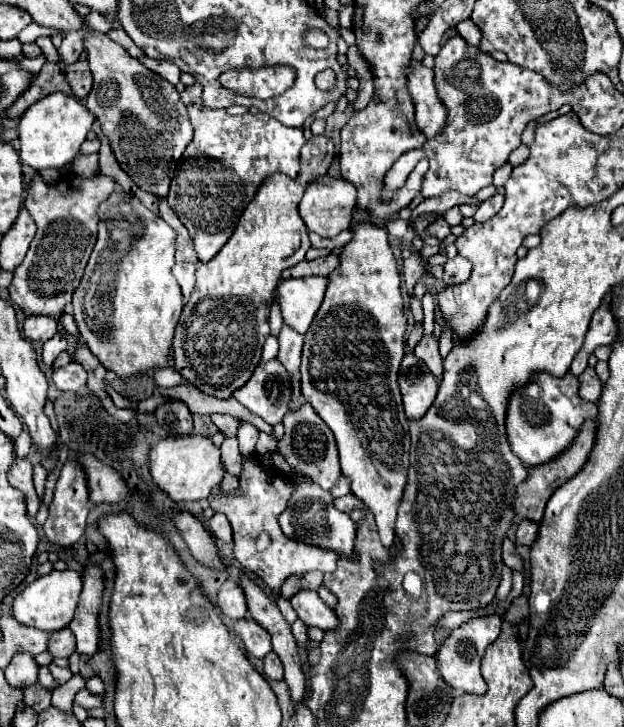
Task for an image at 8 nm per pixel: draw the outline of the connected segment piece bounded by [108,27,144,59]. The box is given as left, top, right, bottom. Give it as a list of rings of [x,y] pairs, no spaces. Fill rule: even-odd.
[[[114,27],[110,33],[108,33],[108,37],[110,39],[114,39],[116,43],[120,43],[132,57],[136,57],[136,59],[140,59],[140,57],[144,57],[144,51],[128,37],[128,33],[124,33],[124,29],[122,27]]]

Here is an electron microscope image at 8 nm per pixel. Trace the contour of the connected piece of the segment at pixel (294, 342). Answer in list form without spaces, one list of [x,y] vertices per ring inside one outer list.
[[[284,325],[282,331],[280,331],[280,337],[278,337],[278,343],[280,343],[280,351],[276,355],[276,361],[280,361],[284,365],[284,369],[288,371],[290,389],[292,389],[288,409],[298,411],[302,407],[302,403],[304,403],[302,393],[300,393],[300,371],[298,371],[304,337],[300,333],[296,333],[294,329],[288,329],[288,325]]]

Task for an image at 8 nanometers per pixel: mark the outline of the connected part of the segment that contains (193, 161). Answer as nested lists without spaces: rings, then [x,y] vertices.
[[[194,83],[180,95],[194,127],[194,139],[184,151],[170,183],[168,205],[188,229],[200,263],[210,261],[230,239],[240,213],[252,201],[258,185],[272,173],[298,177],[298,157],[306,143],[302,129],[286,127],[268,113],[232,117],[202,105],[202,85]]]

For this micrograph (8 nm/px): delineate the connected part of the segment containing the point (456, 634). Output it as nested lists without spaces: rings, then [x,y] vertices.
[[[498,615],[490,617],[480,617],[472,619],[458,629],[452,629],[448,639],[442,643],[438,651],[438,671],[442,679],[456,691],[460,693],[474,693],[474,695],[484,695],[486,693],[486,683],[480,675],[480,661],[484,657],[484,651],[488,645],[492,645],[502,631],[502,619]]]

